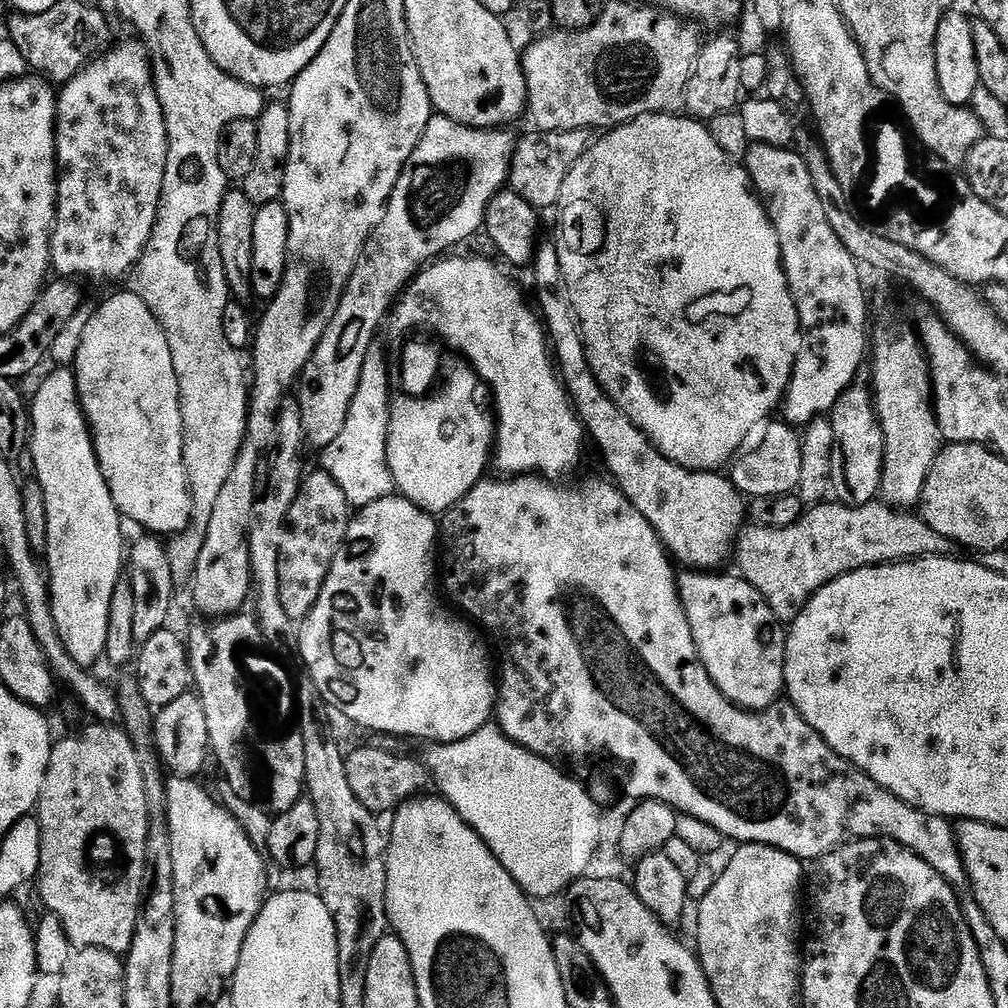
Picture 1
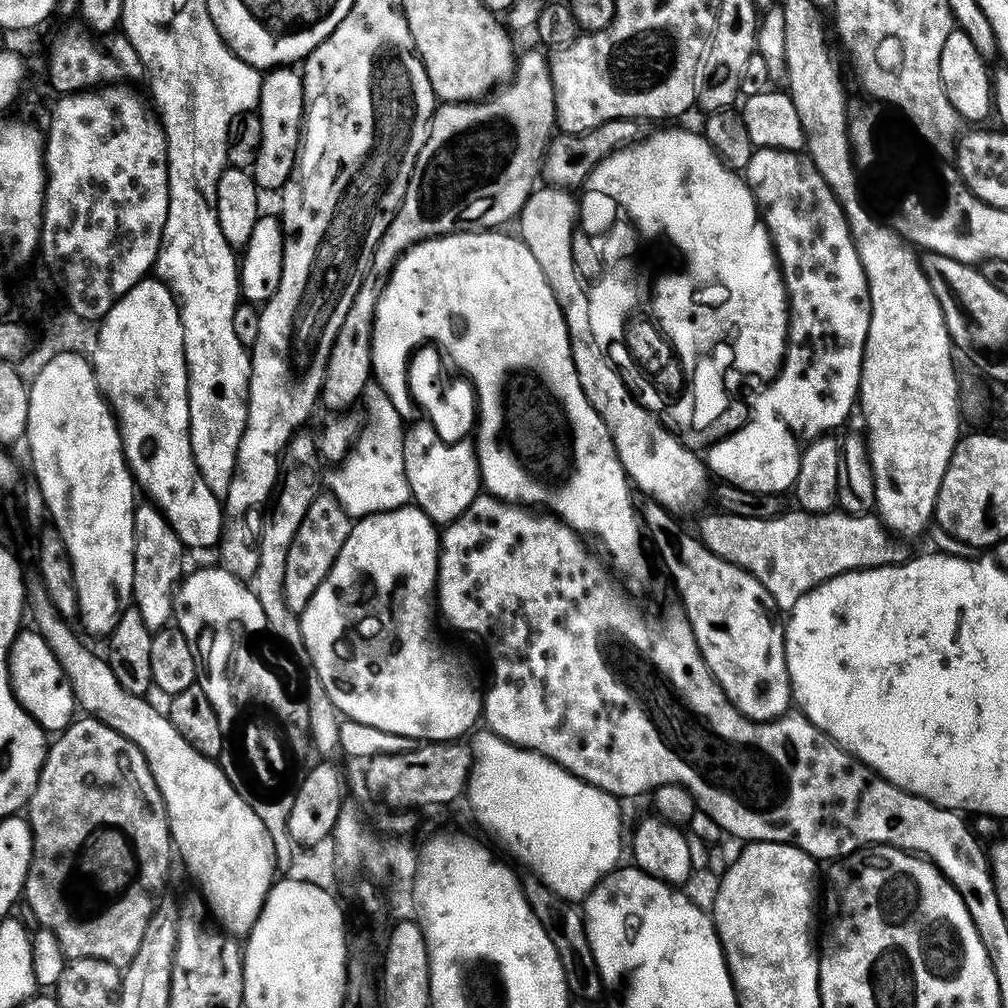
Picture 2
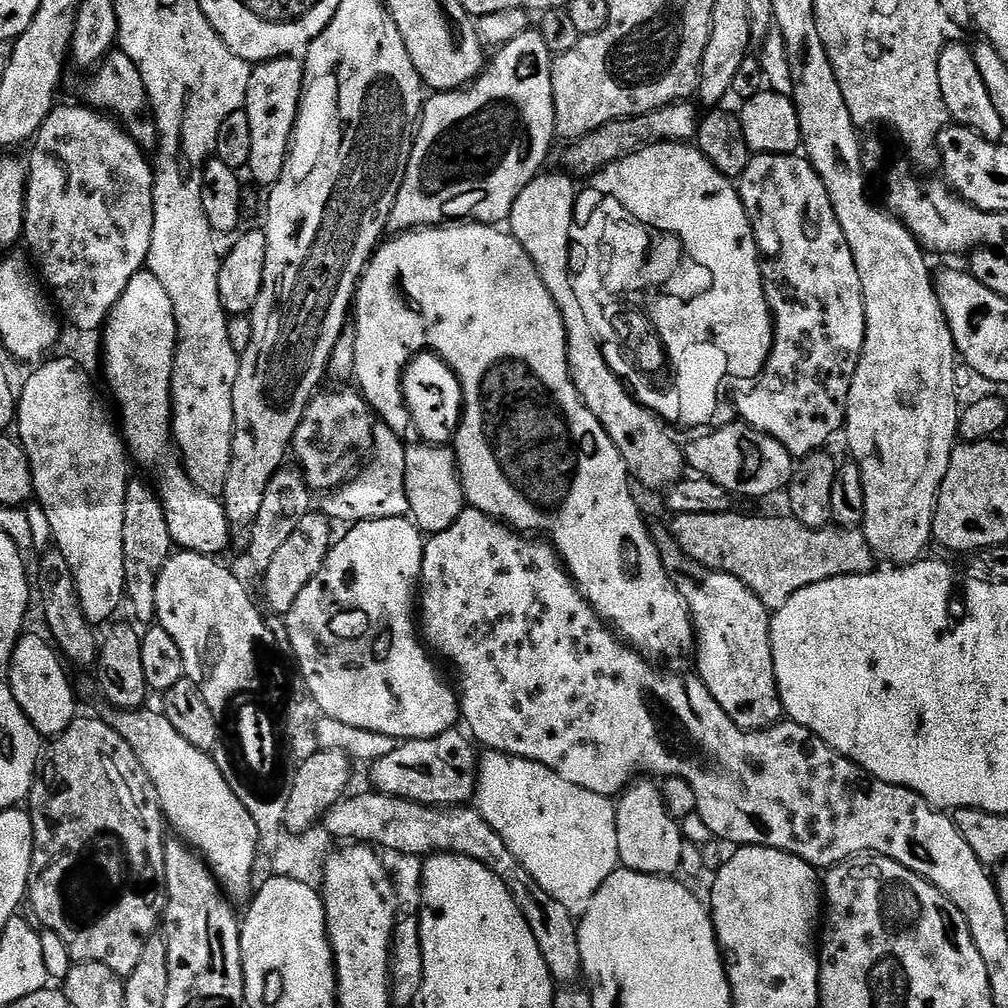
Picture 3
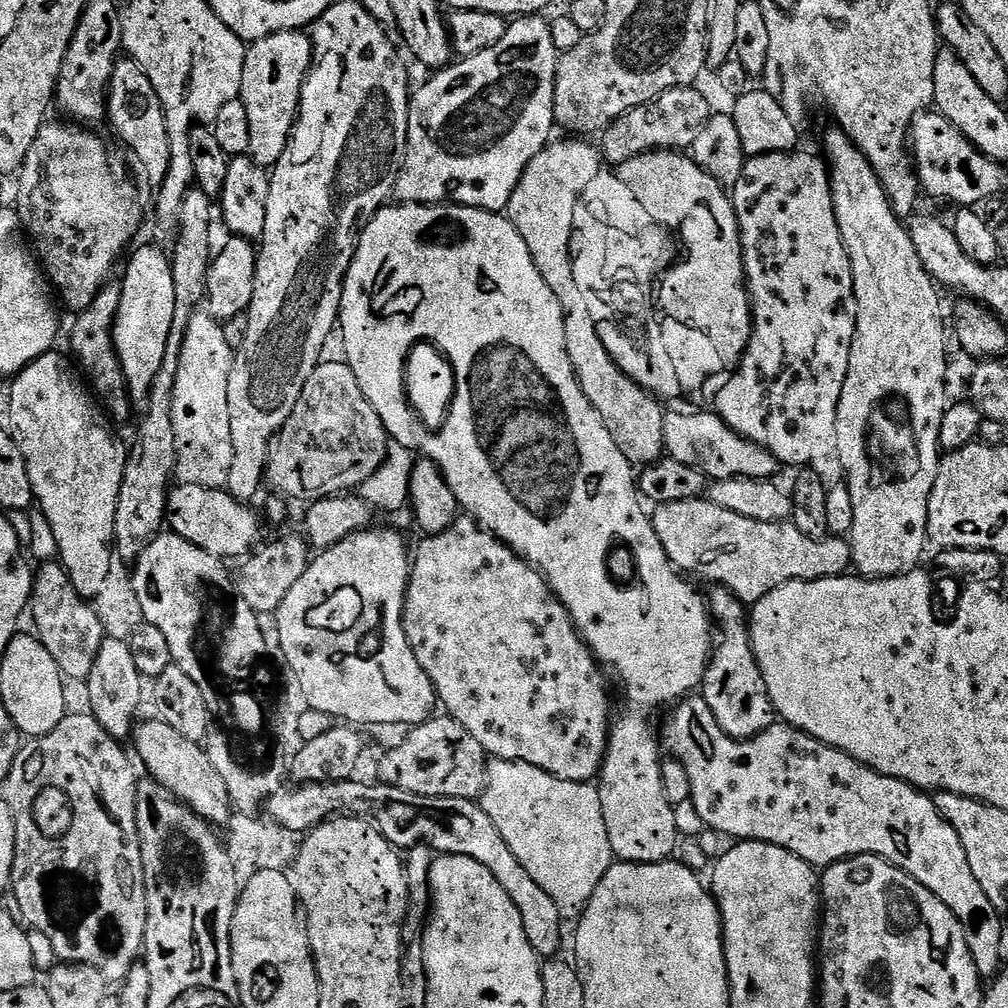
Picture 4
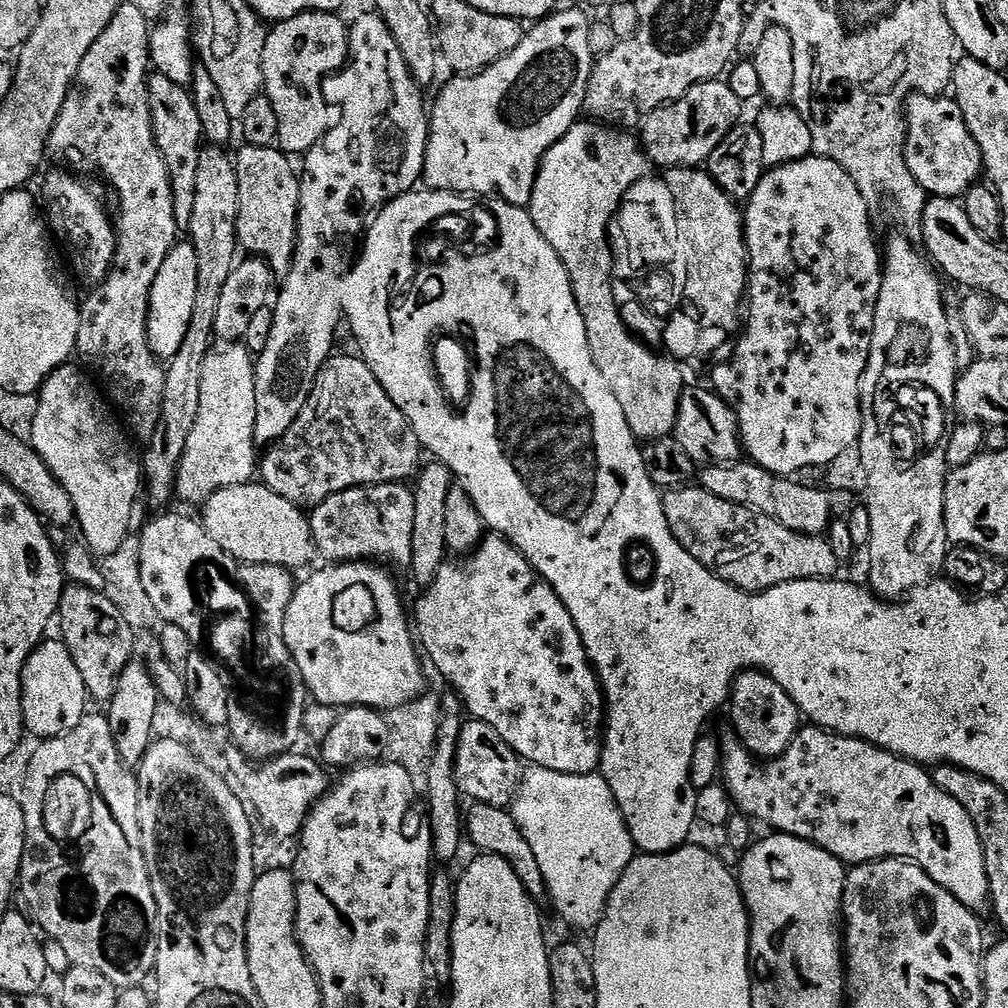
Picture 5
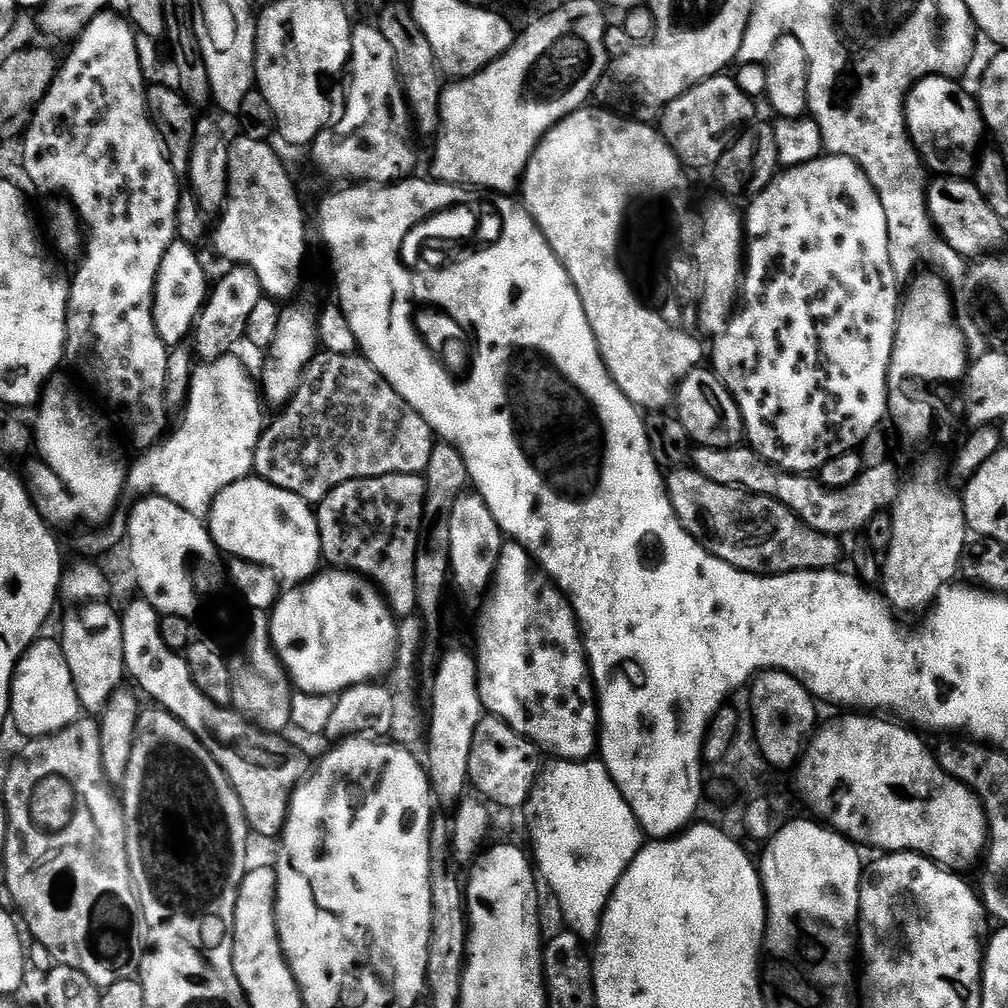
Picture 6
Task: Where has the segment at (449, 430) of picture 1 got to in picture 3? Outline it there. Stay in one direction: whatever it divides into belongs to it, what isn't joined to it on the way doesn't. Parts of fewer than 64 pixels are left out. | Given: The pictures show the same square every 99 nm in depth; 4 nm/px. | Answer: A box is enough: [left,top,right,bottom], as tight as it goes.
[402,443,464,534]

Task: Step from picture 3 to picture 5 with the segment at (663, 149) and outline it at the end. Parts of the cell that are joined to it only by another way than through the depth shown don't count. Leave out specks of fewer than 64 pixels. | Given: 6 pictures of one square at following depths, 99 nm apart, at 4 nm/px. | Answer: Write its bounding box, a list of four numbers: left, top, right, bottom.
[657,168,747,316]

